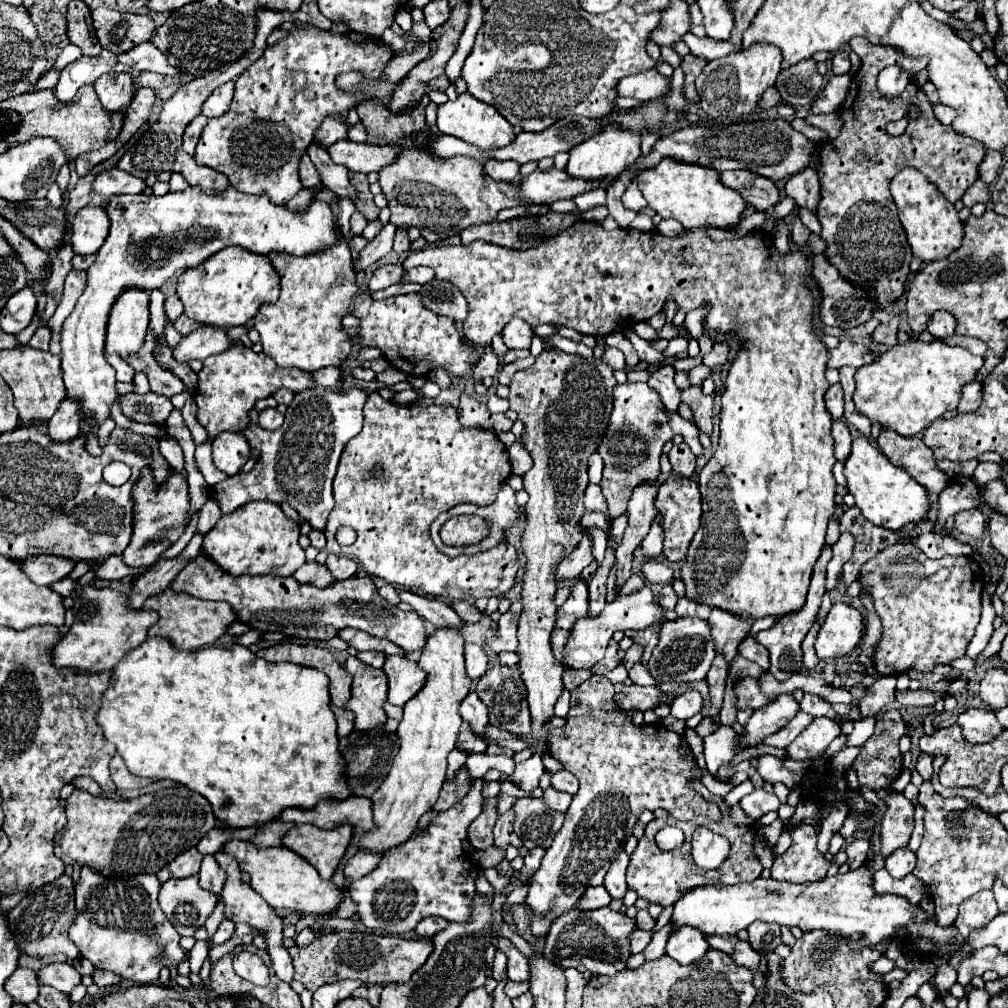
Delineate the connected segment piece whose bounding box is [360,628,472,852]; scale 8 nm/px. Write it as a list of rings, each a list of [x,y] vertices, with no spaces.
[[[438,628],[426,638],[418,668],[422,668],[428,678],[424,688],[404,706],[404,718],[396,730],[400,738],[400,750],[394,756],[388,778],[370,798],[374,802],[372,810],[376,830],[368,832],[362,838],[360,848],[386,852],[394,846],[404,844],[412,836],[420,816],[432,810],[432,806],[436,804],[438,792],[446,780],[446,758],[456,746],[462,724],[458,706],[472,684],[472,680],[464,672],[464,644],[466,642],[460,630],[448,628]]]

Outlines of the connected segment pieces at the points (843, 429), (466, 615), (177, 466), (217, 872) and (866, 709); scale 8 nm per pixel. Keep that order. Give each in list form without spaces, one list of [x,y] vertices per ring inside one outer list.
[[[842,420],[834,422],[832,424],[832,436],[834,436],[834,446],[836,446],[836,458],[844,460],[850,454],[850,442],[852,442],[848,424]]]
[[[452,602],[452,608],[457,611],[465,625],[479,623],[481,612],[470,602]]]
[[[162,437],[159,441],[159,450],[168,464],[178,472],[182,472],[187,478],[187,472],[184,468],[184,455],[181,446],[176,439],[171,437]]]
[[[206,854],[202,858],[202,866],[200,866],[198,876],[200,876],[200,886],[202,888],[220,894],[220,890],[224,886],[224,880],[226,880],[226,874],[222,872],[222,868],[218,866],[218,862],[212,854]]]
[[[880,676],[866,692],[866,696],[860,700],[860,712],[862,716],[872,716],[884,710],[888,704],[892,704],[896,692],[896,676]]]

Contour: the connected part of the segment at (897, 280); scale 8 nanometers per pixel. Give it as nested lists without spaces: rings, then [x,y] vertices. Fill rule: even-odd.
[[[852,38],[850,46],[862,58],[862,68],[854,74],[848,96],[838,110],[842,120],[840,136],[836,140],[826,138],[818,144],[818,178],[822,196],[818,204],[818,220],[822,224],[820,236],[828,242],[826,256],[834,266],[838,266],[840,274],[860,288],[874,292],[876,296],[872,298],[876,298],[878,306],[884,308],[902,296],[912,260],[904,228],[896,214],[896,204],[886,200],[890,180],[904,166],[914,166],[932,184],[936,184],[948,202],[956,202],[964,196],[966,188],[978,180],[978,166],[986,154],[986,148],[972,138],[954,134],[952,126],[940,124],[932,112],[930,100],[914,82],[908,84],[898,104],[878,104],[876,76],[884,66],[898,64],[914,76],[926,68],[924,60],[898,56],[896,50],[874,46],[864,38]],[[910,104],[918,104],[922,108],[922,118],[912,120],[902,136],[890,136],[886,132],[886,124],[904,118]]]

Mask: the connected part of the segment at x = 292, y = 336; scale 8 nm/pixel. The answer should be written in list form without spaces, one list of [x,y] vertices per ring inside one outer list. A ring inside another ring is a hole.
[[[342,242],[326,252],[308,256],[274,252],[268,258],[280,274],[282,292],[278,302],[260,306],[252,318],[264,346],[262,352],[282,368],[294,366],[314,372],[326,366],[340,366],[352,350],[352,338],[342,326],[342,316],[350,312],[352,300],[360,292],[348,246]]]

